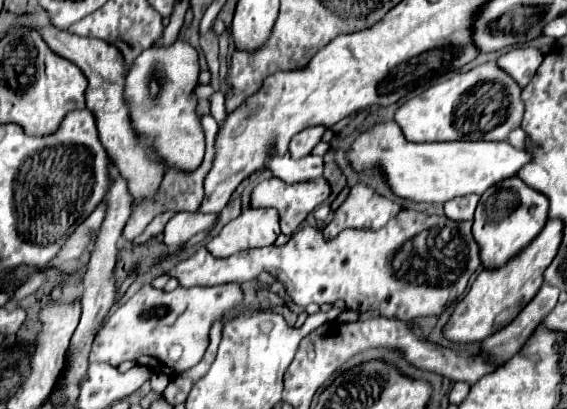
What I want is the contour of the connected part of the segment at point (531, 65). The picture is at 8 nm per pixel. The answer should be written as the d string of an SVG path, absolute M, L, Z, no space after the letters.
M513 47L505 55L501 55L497 59L497 63L521 87L525 87L529 83L529 79L533 79L533 75L537 73L537 67L541 65L543 57L545 55L535 47Z

